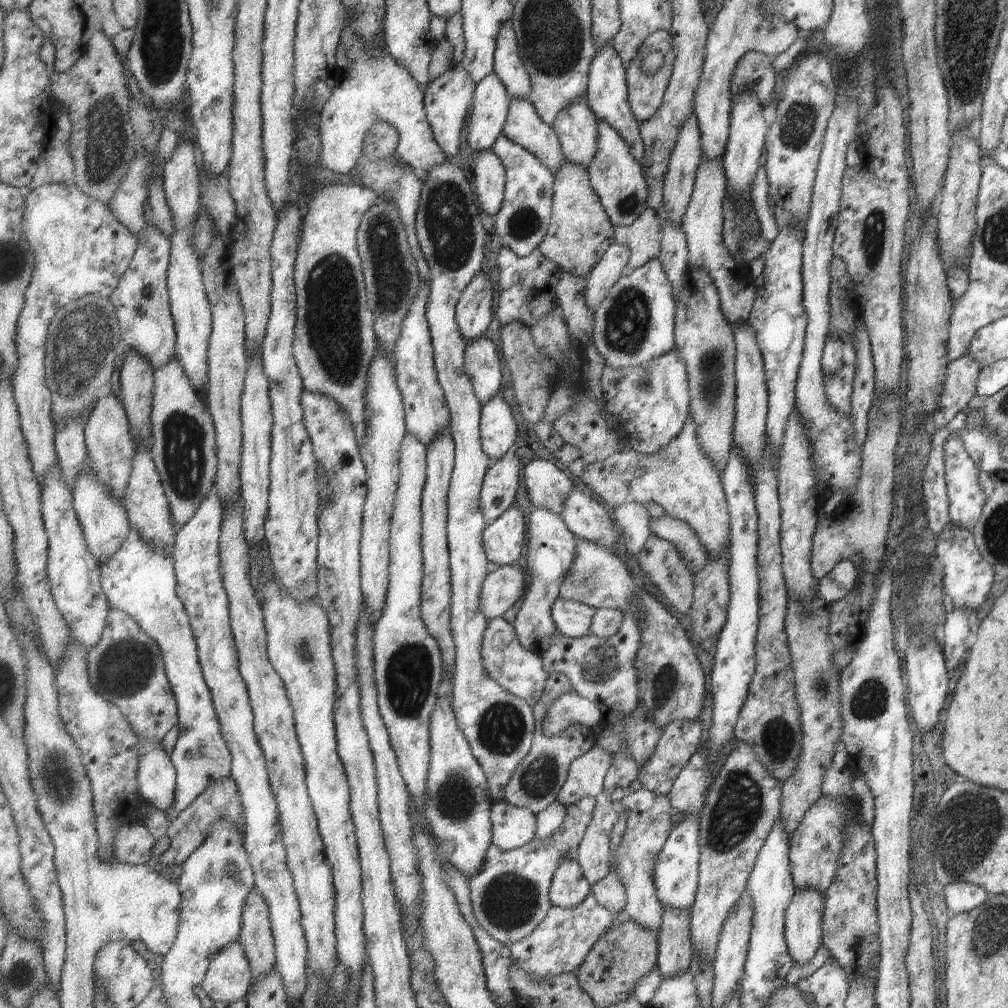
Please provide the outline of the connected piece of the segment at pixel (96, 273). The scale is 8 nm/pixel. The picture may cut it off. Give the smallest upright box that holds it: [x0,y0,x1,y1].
[12,183,139,485]

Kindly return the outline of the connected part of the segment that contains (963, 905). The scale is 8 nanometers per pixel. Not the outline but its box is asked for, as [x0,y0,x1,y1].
[942,881,988,914]

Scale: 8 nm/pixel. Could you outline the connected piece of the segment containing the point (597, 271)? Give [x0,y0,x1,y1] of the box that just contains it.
[586,243,631,311]

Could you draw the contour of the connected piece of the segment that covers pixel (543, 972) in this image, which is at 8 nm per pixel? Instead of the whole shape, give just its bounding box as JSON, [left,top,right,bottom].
[509,893,620,981]

